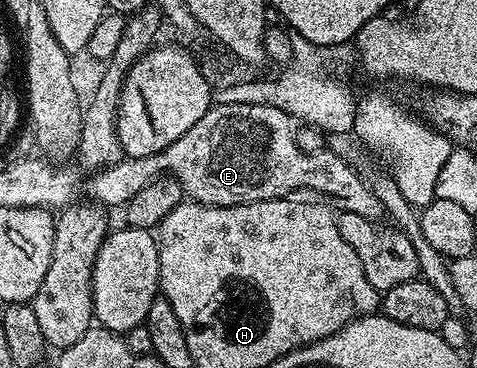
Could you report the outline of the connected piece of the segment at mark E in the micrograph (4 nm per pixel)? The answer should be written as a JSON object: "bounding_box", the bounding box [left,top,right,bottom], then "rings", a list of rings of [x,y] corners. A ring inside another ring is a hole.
{"bounding_box":[87,104,383,220],"rings":[[[215,104],[205,112],[205,116],[201,116],[201,120],[197,120],[197,124],[193,124],[193,128],[189,128],[189,132],[185,132],[185,136],[173,140],[173,144],[169,144],[161,152],[148,158],[124,157],[119,163],[94,171],[88,177],[91,179],[87,182],[87,198],[103,208],[123,208],[152,178],[166,176],[177,179],[184,195],[202,206],[244,206],[265,200],[289,198],[298,195],[298,190],[312,190],[315,193],[312,195],[322,196],[324,199],[339,198],[340,211],[357,212],[357,216],[372,220],[382,219],[383,206],[379,203],[378,196],[363,183],[362,176],[330,148],[314,151],[312,154],[302,151],[297,146],[295,131],[291,115],[284,110],[261,104]]]}

